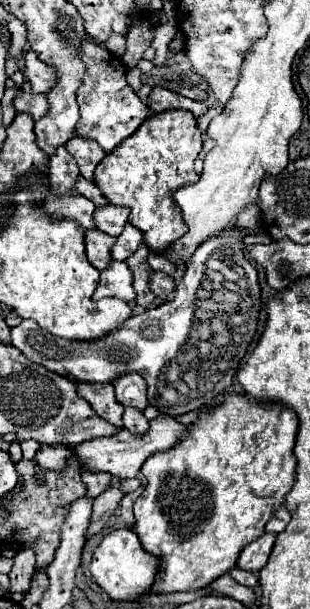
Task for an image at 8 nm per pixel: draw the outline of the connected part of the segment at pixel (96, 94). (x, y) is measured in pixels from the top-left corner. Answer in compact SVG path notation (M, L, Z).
M92 40L82 42L82 62L86 66L86 74L82 78L82 86L76 92L78 106L80 106L80 122L76 130L84 138L96 140L102 150L112 152L124 138L136 132L136 128L146 120L150 114L148 106L134 94L134 90L126 82L128 68L106 48L100 48Z

